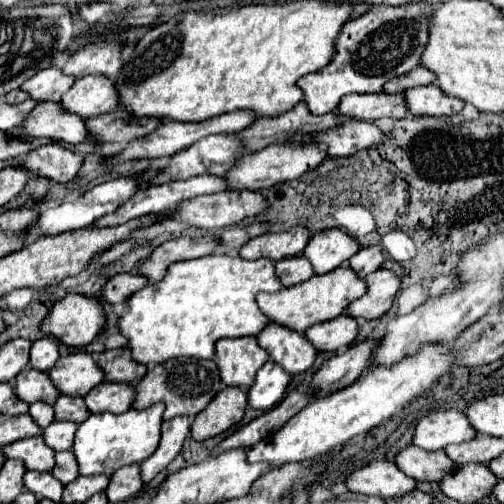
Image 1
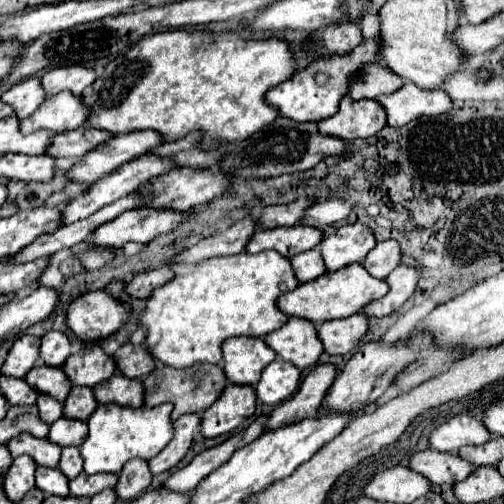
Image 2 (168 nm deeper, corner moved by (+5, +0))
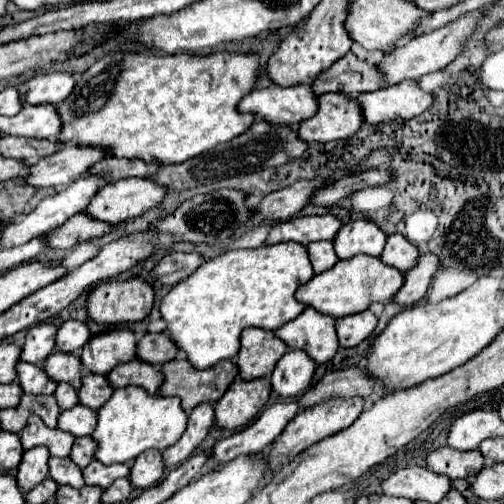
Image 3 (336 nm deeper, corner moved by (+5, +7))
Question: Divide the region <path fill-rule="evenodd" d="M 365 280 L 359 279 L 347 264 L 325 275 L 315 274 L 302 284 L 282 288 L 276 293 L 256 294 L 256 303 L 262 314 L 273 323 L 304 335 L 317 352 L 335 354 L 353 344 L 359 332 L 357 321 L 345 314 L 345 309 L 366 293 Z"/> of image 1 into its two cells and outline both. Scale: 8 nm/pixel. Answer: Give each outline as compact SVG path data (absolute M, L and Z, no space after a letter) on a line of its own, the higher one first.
M343 264L325 275L315 274L302 284L282 288L276 293L256 294L256 303L262 314L273 323L303 334L314 323L321 323L345 314L345 309L366 293L365 280L359 279L347 264Z
M348 314L314 323L303 332L304 338L310 341L317 352L335 354L338 350L347 348L353 344L359 332L357 321Z

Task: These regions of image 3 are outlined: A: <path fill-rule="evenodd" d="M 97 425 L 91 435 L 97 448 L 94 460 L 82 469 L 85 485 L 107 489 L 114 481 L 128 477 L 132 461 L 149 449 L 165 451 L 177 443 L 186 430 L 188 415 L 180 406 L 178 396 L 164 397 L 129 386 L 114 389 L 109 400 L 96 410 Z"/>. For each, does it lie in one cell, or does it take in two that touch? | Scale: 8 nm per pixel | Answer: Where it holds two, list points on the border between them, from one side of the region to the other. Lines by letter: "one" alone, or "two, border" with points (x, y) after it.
A: two, border (94, 459), (106, 464), (131, 462)

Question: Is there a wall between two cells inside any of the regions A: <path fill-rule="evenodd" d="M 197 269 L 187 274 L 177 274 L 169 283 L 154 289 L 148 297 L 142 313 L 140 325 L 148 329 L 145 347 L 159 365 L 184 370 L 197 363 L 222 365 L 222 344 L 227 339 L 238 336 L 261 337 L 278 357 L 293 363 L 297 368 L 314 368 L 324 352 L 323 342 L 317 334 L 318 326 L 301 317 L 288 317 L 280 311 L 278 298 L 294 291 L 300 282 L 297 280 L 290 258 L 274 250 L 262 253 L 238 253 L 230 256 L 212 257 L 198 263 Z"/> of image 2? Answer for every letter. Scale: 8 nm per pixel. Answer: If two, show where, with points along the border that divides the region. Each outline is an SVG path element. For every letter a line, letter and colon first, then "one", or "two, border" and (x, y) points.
A: two, border (288, 317), (279, 328), (261, 337)

